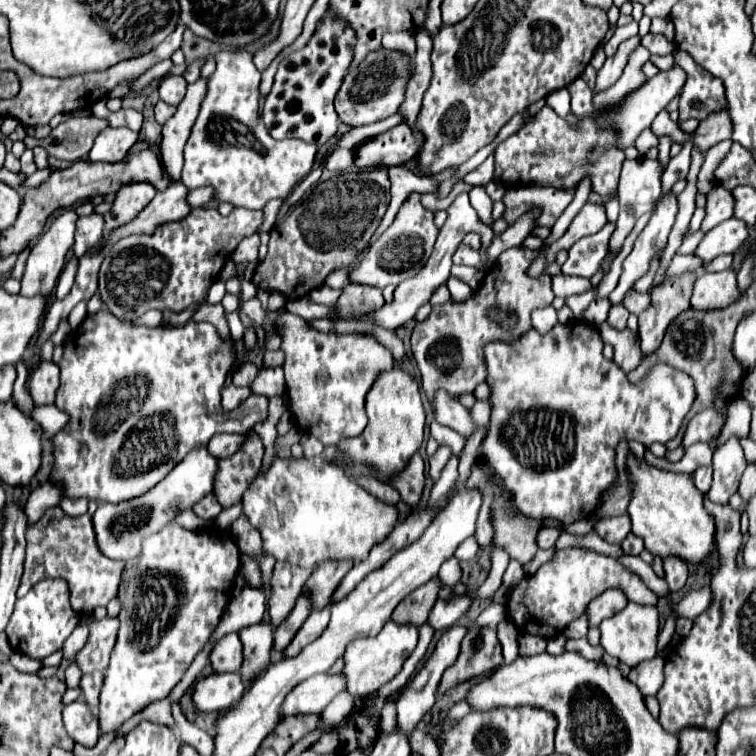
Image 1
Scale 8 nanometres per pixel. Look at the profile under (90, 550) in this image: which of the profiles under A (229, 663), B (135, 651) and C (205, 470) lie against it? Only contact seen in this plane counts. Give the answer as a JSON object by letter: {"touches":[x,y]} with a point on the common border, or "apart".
{"A":"apart","B":{"touches":[121,579]},"C":{"touches":[99,547]}}

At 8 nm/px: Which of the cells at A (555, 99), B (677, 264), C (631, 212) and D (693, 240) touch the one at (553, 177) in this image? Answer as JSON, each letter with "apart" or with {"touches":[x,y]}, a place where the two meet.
{"A":{"touches":[554,111]},"B":"apart","C":{"touches":[619,175]},"D":"apart"}

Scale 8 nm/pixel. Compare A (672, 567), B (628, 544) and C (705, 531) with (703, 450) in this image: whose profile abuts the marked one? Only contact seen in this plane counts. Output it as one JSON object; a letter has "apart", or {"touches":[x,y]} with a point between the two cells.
{"A":"apart","B":"apart","C":{"touches":[666,470]}}

